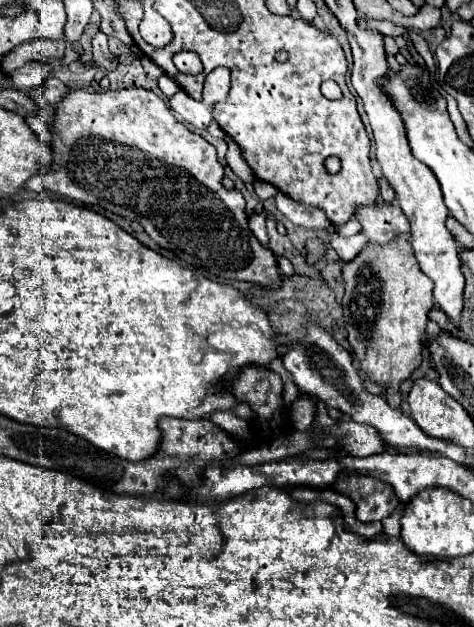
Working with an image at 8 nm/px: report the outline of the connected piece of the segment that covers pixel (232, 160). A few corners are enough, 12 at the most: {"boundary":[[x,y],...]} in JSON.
{"boundary":[[226,136],[226,166],[242,182],[256,180],[240,148]]}

